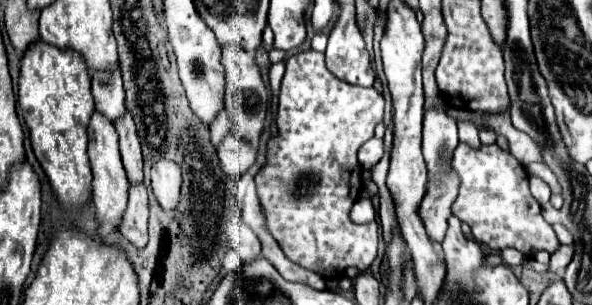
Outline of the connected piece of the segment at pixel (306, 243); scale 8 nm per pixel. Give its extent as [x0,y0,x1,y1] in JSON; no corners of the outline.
[255,51,383,279]

